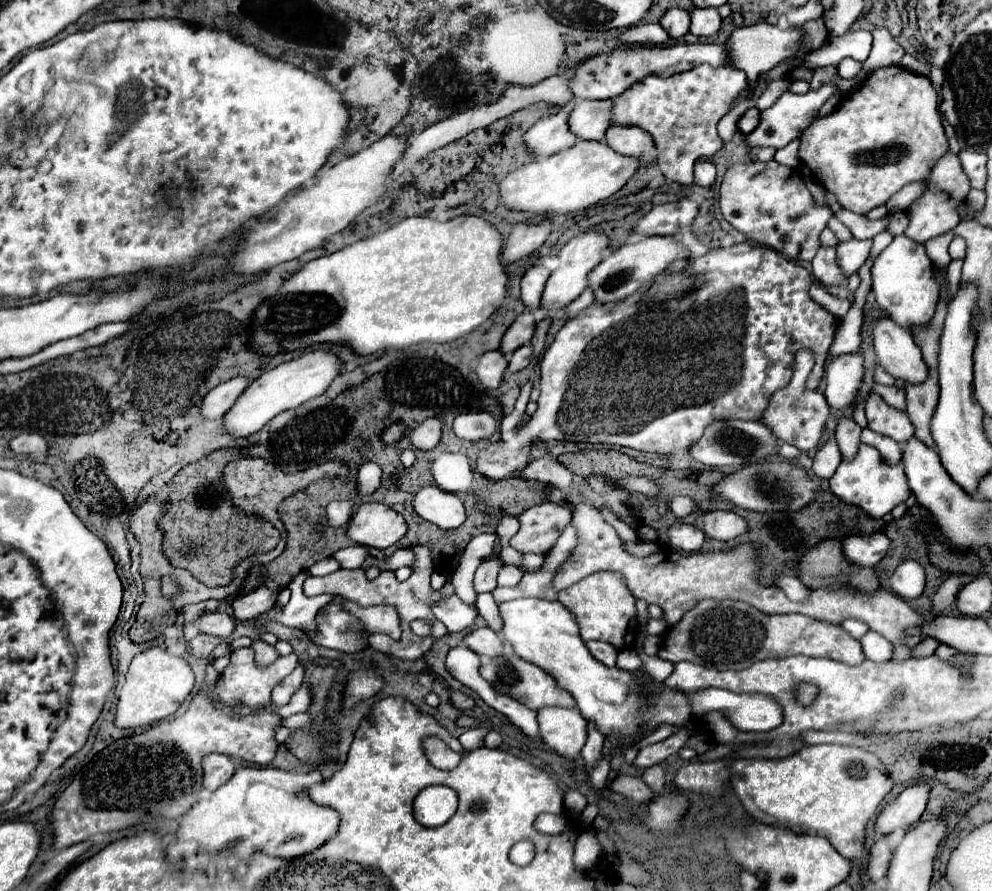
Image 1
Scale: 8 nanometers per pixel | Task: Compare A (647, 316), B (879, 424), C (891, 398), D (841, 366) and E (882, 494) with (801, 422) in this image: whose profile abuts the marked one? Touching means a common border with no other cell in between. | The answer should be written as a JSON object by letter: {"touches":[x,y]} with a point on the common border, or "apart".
{"A":{"touches":[792,376]},"B":"apart","C":"apart","D":{"touches":[827,401]},"E":"apart"}

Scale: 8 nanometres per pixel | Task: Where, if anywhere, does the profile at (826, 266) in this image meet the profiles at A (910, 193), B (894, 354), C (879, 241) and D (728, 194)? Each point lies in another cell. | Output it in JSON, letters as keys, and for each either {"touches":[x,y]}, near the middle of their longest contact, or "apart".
{"A":"apart","B":"apart","C":"apart","D":{"touches":[815,252]}}

